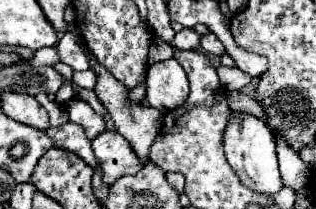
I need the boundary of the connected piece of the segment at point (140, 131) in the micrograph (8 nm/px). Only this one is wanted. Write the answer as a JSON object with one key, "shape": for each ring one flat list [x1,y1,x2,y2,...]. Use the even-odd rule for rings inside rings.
{"shape":[[89,55,91,59,91,65,93,65,93,71,97,73,97,85,95,85,95,93,99,97,99,101,107,107,117,131,129,141,129,145,133,147,133,151,137,153,137,157,141,159,141,163,147,163,149,161,149,149,151,145,155,143,155,137,159,135,161,127,163,127,163,115,157,111,157,109,151,109,149,105,135,105,127,99,127,89,123,83,119,83,107,69,99,67,99,63,95,61,93,55]]}

